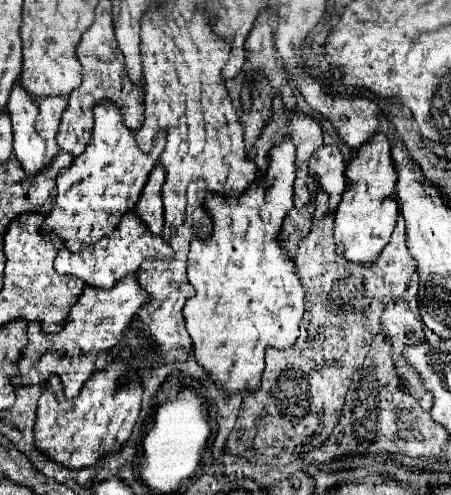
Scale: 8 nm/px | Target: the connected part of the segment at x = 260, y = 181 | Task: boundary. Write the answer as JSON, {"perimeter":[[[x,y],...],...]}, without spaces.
{"perimeter":[[[283,137],[269,149],[269,163],[265,175],[259,175],[241,197],[209,195],[203,201],[203,209],[213,223],[211,235],[201,239],[193,235],[189,249],[189,283],[195,287],[195,297],[185,303],[183,315],[187,331],[193,339],[193,351],[197,363],[215,379],[219,387],[229,393],[257,389],[265,367],[263,355],[267,347],[285,349],[299,337],[299,323],[303,319],[305,295],[297,273],[295,259],[279,245],[279,231],[283,219],[293,207],[293,179],[295,179],[295,143],[291,137]]]}

